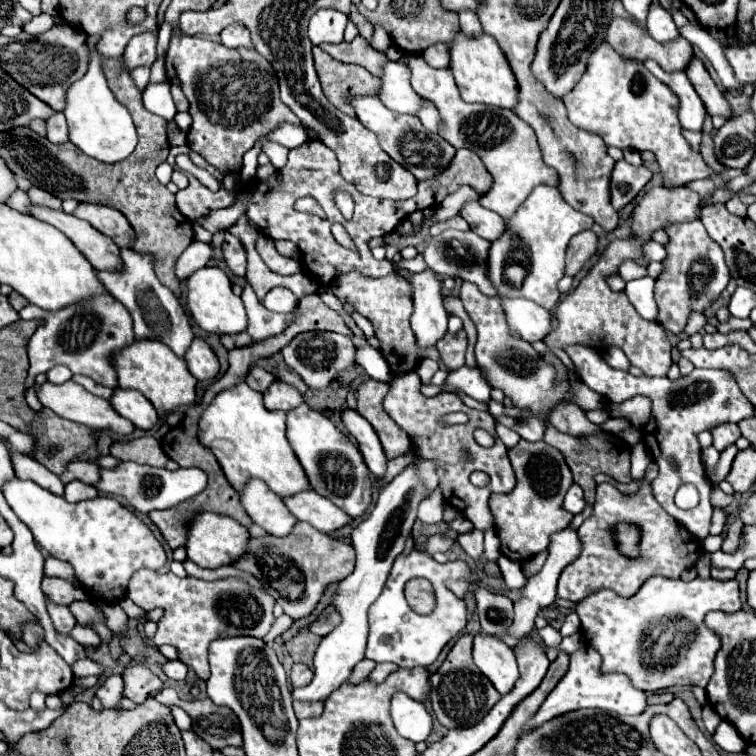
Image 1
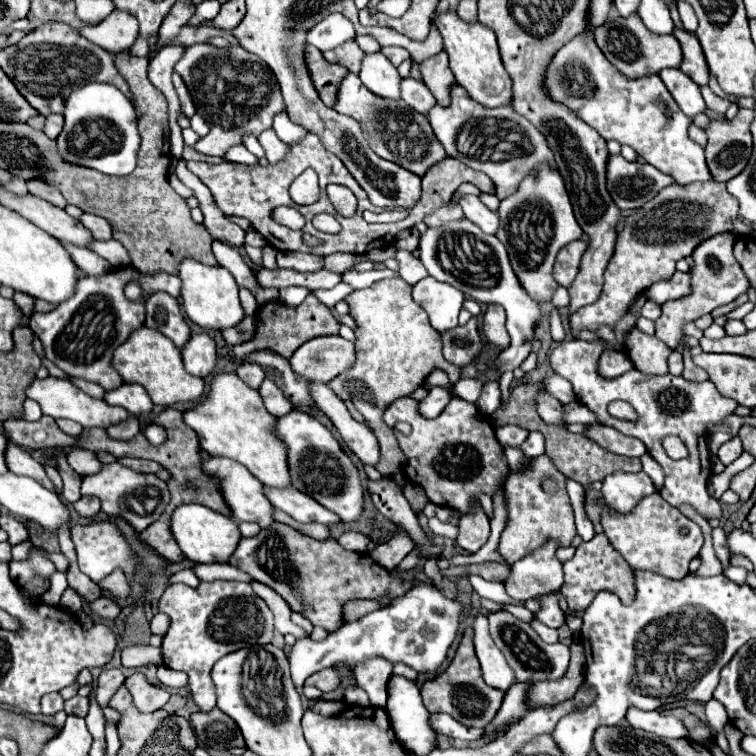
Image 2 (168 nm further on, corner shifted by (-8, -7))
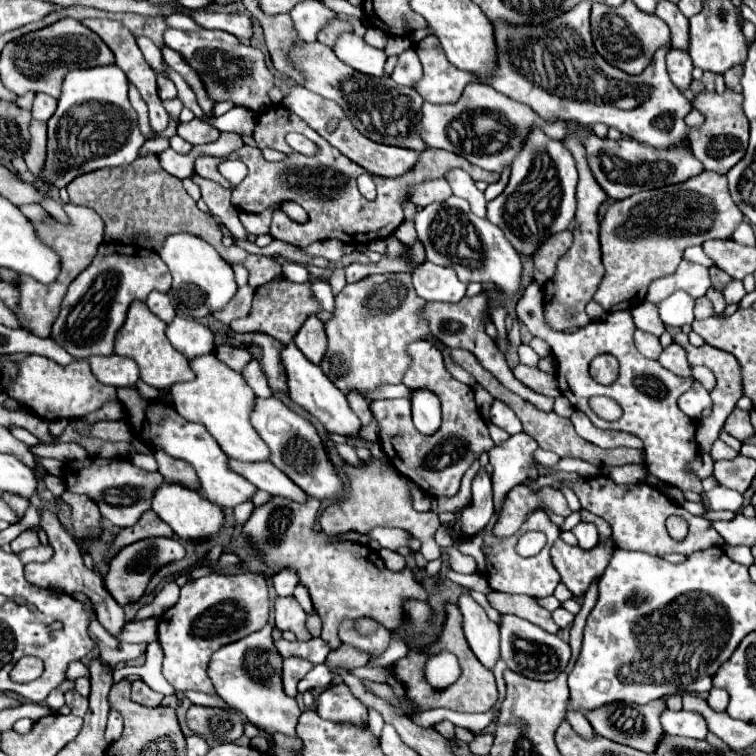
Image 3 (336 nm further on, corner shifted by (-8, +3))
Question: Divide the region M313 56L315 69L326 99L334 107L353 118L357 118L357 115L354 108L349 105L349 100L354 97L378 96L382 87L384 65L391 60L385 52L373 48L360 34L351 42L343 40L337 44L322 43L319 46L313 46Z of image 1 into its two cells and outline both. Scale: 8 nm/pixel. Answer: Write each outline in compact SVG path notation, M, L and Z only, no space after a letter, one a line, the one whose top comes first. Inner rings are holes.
M360 34L351 42L342 41L337 44L322 43L319 45L329 56L346 64L358 64L368 69L376 77L382 78L384 65L390 62L385 52L373 48Z
M313 46L313 56L326 99L349 117L357 118L354 108L349 105L351 98L380 94L381 78L372 75L365 67L341 63L320 46Z

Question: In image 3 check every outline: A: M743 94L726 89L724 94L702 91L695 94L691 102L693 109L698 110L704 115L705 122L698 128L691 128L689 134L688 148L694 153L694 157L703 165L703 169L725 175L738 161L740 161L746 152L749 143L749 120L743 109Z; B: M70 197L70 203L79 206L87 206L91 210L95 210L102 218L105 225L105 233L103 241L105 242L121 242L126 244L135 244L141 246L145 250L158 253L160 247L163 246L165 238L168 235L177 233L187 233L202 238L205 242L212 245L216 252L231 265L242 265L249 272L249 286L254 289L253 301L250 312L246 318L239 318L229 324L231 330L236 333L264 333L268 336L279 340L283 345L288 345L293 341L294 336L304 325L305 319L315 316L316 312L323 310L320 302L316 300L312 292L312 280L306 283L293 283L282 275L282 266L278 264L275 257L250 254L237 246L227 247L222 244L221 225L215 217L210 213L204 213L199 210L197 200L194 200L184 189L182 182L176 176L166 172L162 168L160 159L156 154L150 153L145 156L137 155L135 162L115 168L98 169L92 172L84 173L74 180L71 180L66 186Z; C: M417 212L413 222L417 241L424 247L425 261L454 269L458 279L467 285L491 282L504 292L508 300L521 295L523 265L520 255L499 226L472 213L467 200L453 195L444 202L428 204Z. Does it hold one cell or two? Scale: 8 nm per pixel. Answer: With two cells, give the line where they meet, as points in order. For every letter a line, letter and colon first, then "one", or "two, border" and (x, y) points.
A: one
B: two, border (282, 277), (273, 277), (254, 289)
C: one

